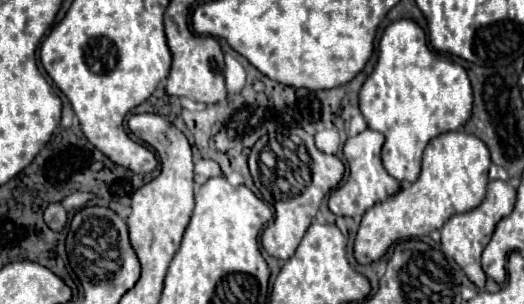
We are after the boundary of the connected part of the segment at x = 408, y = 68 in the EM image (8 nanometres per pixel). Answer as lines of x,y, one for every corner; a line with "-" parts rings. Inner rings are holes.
414,20
392,22
382,34
378,50
378,64
360,88
360,110
368,128
386,136
382,146
386,172
400,182
416,182
428,140
440,132
460,130
472,116
472,86
458,62
428,46
424,30

